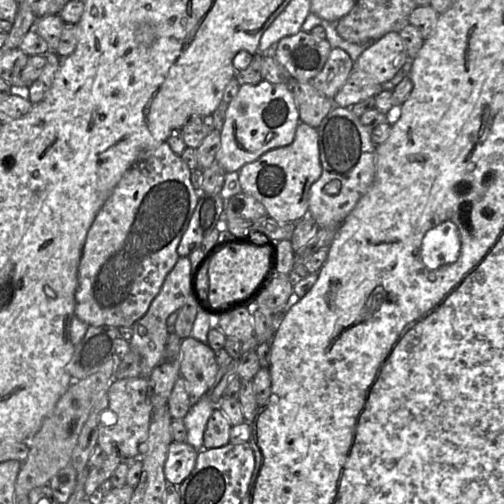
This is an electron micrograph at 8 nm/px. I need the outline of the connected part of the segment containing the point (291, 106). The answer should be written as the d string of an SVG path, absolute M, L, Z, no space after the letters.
M262 80L257 85L242 84L236 97L228 104L216 162L226 172L238 172L244 165L257 160L264 153L290 145L300 123L293 93L286 84Z

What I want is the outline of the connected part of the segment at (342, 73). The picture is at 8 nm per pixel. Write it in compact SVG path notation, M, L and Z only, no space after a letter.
M332 48L321 70L310 82L325 97L334 99L355 67L349 54L339 48Z

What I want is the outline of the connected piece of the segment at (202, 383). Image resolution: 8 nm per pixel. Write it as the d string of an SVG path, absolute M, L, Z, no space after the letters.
M191 335L182 339L180 376L186 382L191 406L208 393L218 369L215 351L208 344L201 343Z

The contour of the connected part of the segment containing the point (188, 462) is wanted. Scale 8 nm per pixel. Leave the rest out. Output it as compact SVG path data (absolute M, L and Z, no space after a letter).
M172 442L164 465L168 484L179 486L195 467L199 451L186 442Z

